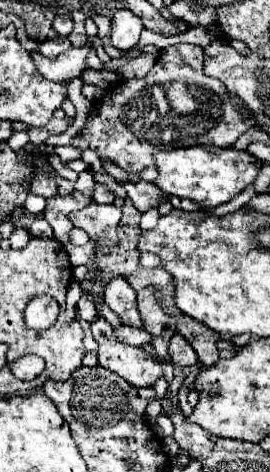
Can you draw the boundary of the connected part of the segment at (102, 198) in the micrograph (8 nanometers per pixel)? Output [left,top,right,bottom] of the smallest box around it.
[94,184,114,204]

